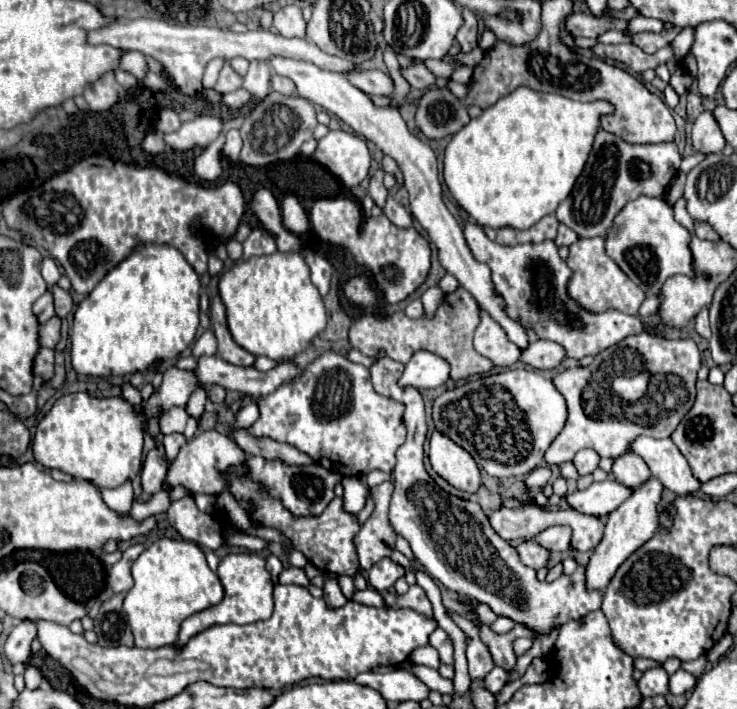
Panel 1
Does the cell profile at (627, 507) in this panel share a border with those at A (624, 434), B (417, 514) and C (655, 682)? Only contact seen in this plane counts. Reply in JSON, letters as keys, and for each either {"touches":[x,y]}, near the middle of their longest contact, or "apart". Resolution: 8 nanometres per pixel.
{"A":"apart","B":{"touches":[586,581]},"C":"apart"}

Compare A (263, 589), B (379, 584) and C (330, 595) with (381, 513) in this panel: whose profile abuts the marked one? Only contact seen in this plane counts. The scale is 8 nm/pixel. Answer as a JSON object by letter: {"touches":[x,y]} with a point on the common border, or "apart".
{"A":"apart","B":{"touches":[375,563]},"C":"apart"}

